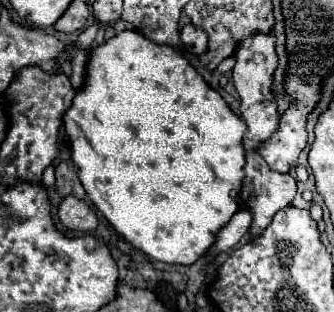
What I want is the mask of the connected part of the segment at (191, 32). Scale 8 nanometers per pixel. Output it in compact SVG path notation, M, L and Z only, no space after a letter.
M186 24L180 32L180 38L182 38L184 48L192 54L202 54L208 48L208 38L206 38L204 30L194 24Z

